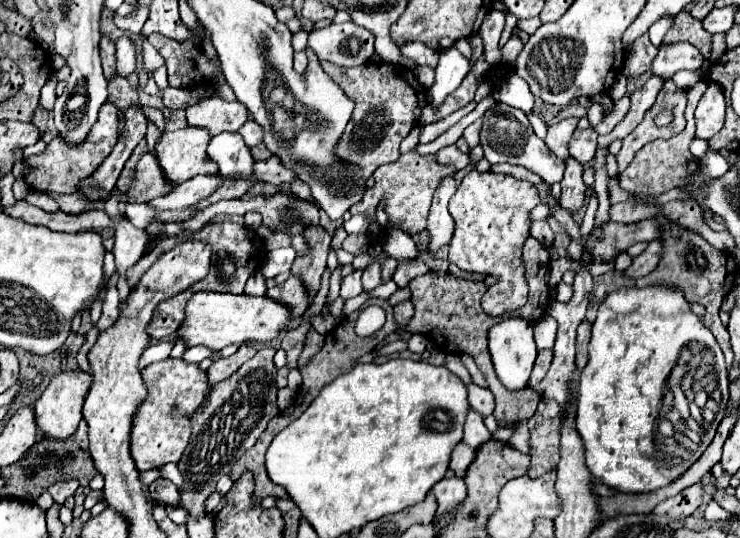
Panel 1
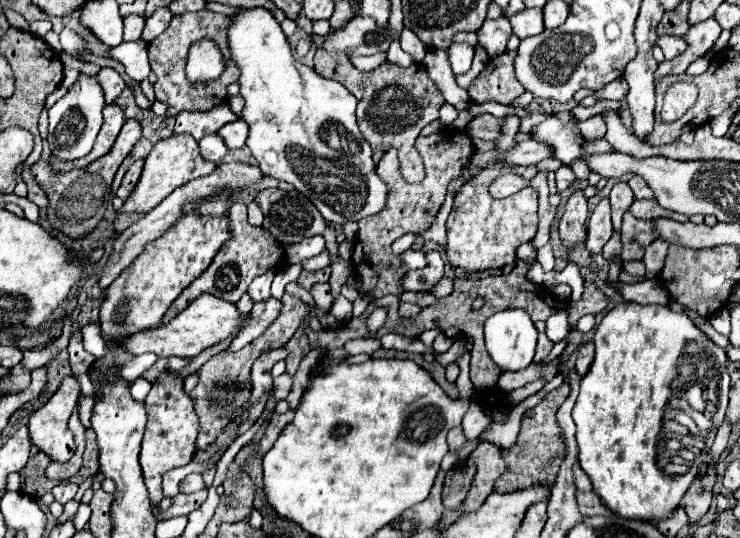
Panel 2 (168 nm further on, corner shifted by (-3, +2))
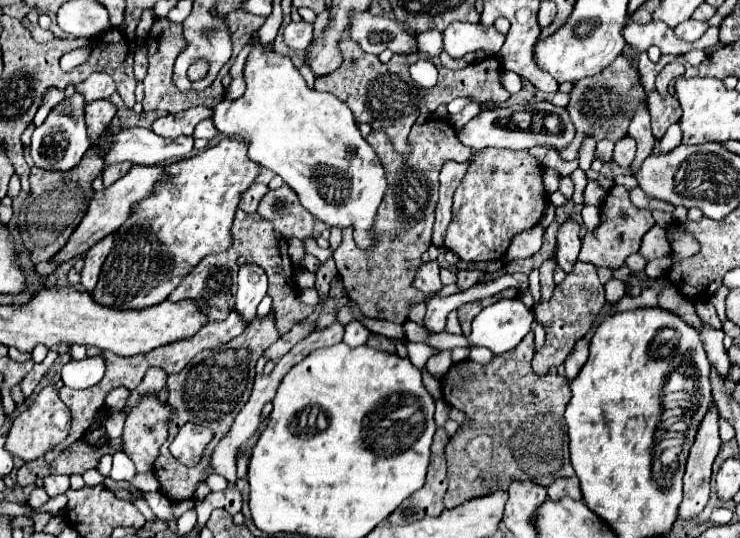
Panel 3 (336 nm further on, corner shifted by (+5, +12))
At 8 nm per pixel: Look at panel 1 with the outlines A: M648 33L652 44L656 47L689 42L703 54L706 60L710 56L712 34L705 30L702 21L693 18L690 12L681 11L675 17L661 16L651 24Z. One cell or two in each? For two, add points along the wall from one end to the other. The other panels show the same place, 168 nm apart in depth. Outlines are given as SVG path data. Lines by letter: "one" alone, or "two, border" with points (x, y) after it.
A: two, border (674, 17), (672, 25), (662, 38), (662, 44)

